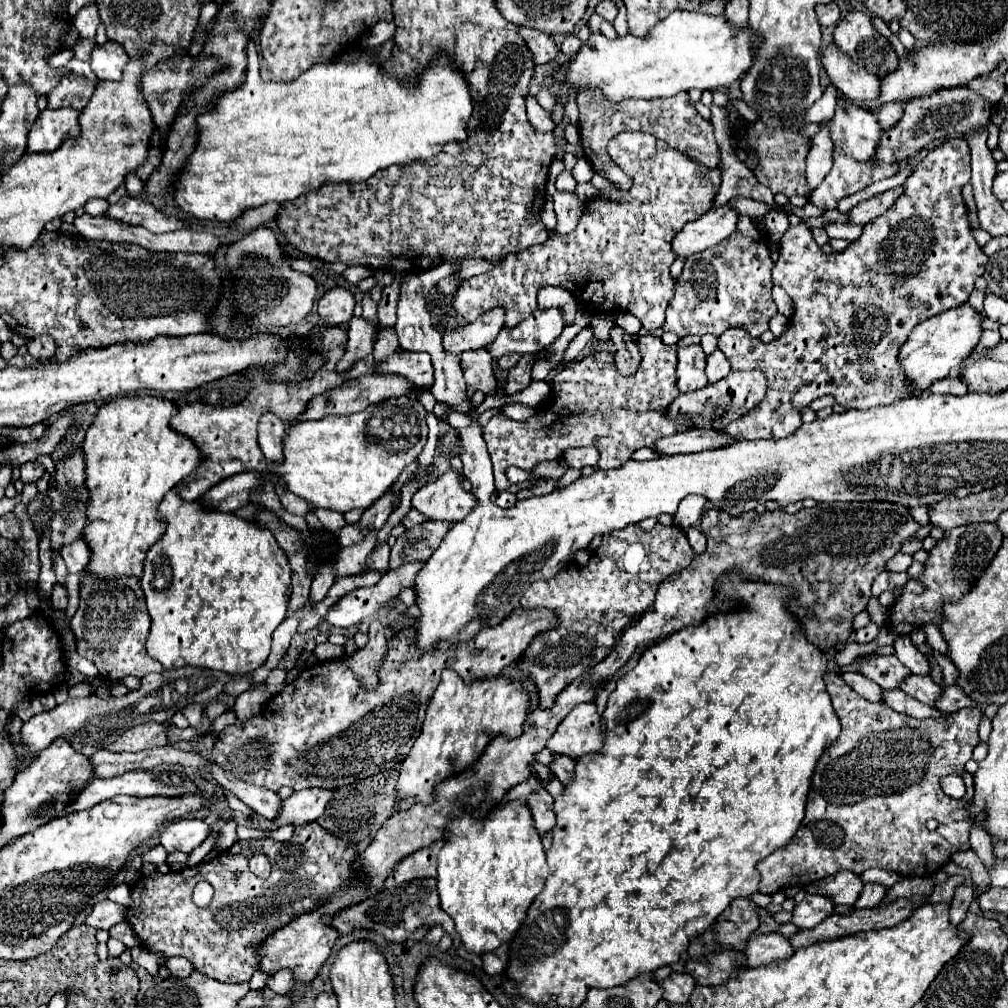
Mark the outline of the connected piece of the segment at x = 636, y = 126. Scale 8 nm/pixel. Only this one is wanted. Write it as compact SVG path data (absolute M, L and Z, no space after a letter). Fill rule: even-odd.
M680 93L668 99L628 99L628 103L612 105L604 95L580 95L580 143L606 143L614 135L624 131L642 131L666 141L676 151L682 151L696 163L716 169L720 163L720 149L712 133L712 125L700 117L688 93Z

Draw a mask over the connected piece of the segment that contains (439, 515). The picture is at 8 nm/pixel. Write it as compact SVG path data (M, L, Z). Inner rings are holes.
M448 469L438 481L422 487L414 497L412 505L426 517L426 521L462 521L476 505L478 499L460 487L462 471Z

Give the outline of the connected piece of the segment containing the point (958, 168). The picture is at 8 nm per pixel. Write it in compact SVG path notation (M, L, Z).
M954 137L934 147L918 163L914 175L904 183L906 191L890 211L864 225L862 235L844 251L828 255L816 245L804 223L788 227L780 239L780 257L772 269L772 281L782 285L794 301L788 329L770 343L760 343L758 337L748 335L740 327L728 329L718 337L718 347L728 357L732 369L762 369L768 377L768 391L760 405L742 419L726 425L724 431L736 435L740 441L788 437L802 425L802 409L822 395L832 395L846 409L872 409L914 397L914 385L904 375L898 357L900 347L918 323L966 303L974 289L974 279L984 273L988 263L988 257L972 235L968 209L962 199L962 187L968 181L968 143L962 137Z

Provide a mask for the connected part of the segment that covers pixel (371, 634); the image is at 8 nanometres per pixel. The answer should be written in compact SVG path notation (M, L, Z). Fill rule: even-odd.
M372 621L368 629L368 643L362 649L356 649L352 655L348 655L344 661L354 671L354 675L360 679L360 685L366 691L376 691L380 679L380 667L384 663L384 657L388 653L388 641L386 641L386 627L380 621Z

